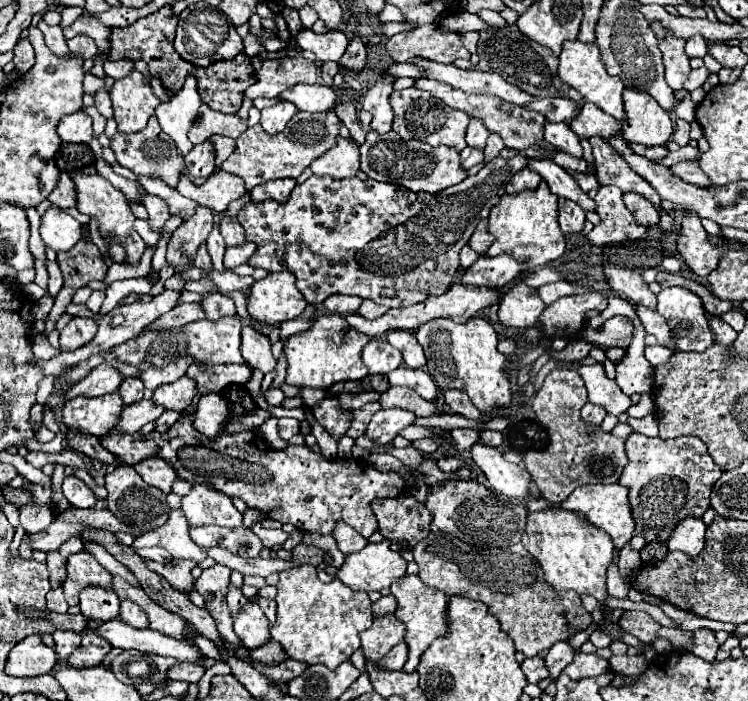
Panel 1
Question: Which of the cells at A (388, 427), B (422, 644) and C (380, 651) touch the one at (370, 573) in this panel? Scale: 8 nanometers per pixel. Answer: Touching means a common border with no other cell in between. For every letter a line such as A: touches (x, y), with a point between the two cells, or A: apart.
A: apart
B: touches (398, 581)
C: apart

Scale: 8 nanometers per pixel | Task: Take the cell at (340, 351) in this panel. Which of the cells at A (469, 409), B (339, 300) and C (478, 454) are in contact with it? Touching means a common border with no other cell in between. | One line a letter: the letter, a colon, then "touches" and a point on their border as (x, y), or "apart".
A: apart
B: touches (335, 313)
C: apart

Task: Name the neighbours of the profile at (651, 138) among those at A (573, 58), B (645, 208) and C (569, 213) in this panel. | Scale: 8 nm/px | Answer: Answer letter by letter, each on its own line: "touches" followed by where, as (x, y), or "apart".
A: touches (623, 104)
B: apart
C: apart

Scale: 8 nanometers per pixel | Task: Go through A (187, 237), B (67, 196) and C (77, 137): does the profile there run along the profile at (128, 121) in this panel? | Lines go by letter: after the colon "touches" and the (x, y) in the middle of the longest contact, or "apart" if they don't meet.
A: apart
B: apart
C: apart

